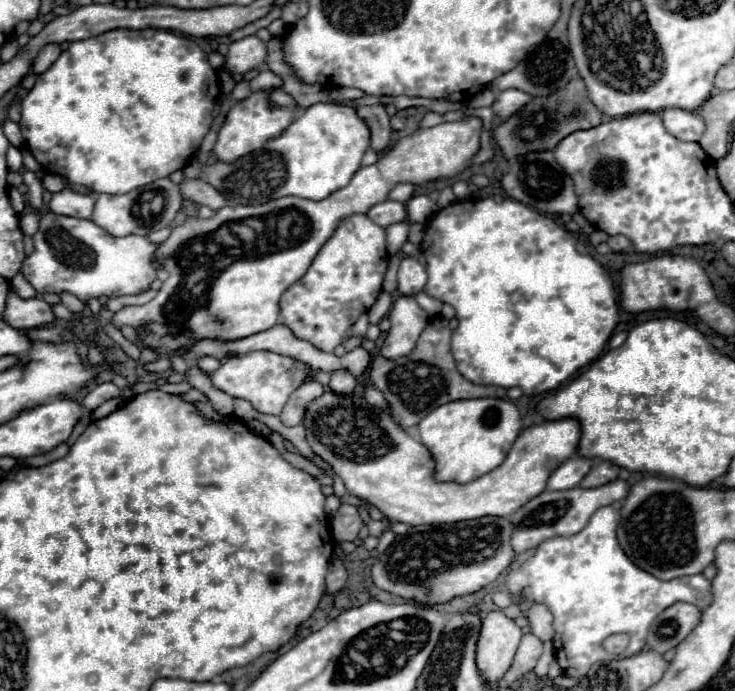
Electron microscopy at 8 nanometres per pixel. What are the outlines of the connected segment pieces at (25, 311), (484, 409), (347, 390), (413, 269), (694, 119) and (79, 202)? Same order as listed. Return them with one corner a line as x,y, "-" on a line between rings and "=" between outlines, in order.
9,288
3,320
11,328
15,328
15,330
27,330
27,328
35,328
35,326
47,324
53,318
55,316
51,312
51,306
45,300
41,300
41,298
25,300
25,298
19,298
13,288
=
501,398
455,400
427,414
417,432
435,462
437,482
467,484
497,468
521,430
521,414
515,404
=
335,370
331,374
331,384
329,388
333,392
341,392
341,394
351,394
357,386
357,378
353,374
349,374
347,370
=
407,256
401,260
397,278
399,278
399,292
407,294
407,296
415,296
417,292
423,290
425,280
427,280
427,272
419,260
=
667,108
661,112
663,126
669,134
685,142
697,142
705,132
705,122
695,112
685,112
681,108
=
61,190
61,192
53,194
49,208
53,214
61,214
61,216
91,218
93,204
95,204
93,196
85,196
85,194
73,192
73,190

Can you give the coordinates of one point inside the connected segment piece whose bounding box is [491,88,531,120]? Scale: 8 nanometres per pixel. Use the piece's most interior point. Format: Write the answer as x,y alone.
507,102

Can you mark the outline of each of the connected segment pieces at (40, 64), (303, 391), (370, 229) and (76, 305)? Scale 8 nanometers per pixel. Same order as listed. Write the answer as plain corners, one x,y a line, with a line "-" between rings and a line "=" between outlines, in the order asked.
45,44
45,46
39,50
39,54
35,56
35,60
33,60
33,72
35,72
35,74
43,74
43,72
57,60
59,54
61,54
59,44
=
307,380
303,382
287,400
287,404
283,406
281,412
281,422
283,424
299,424
301,416
305,414
305,404
309,404
309,400
313,400
313,396
321,396
323,386
317,380
=
353,214
345,218
323,244
305,276
283,292
279,302
281,322
291,328
297,338
311,342
323,352
333,352
355,320
377,300
385,270
385,230
373,224
367,214
=
61,292
59,298
61,298
61,304
63,304
69,312
83,312
83,306
85,306
85,304
83,304
79,298
75,298
73,294

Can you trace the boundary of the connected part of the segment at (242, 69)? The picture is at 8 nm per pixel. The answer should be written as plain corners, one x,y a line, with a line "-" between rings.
247,36
241,38
243,42
231,42
229,52
227,52
227,68
231,74
247,74
261,66
267,58
267,48
265,42
259,40
257,36

